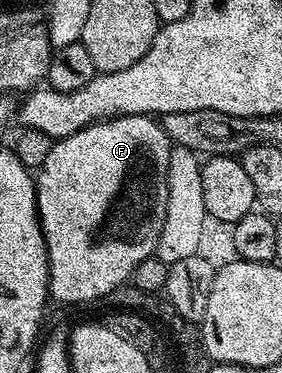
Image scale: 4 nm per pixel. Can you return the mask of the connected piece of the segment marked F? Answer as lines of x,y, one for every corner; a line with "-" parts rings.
118,114
115,118
105,118
102,122
91,122
86,128
53,141
50,156
46,156
46,160
34,174
36,212
40,216
40,227
44,233
44,242
48,246
48,293
53,303
65,302
68,306
76,306
79,302
107,299
118,287
125,285
131,279
134,268
138,268
142,260
155,255
163,221
166,220
167,169
170,168
172,150
172,141
164,131
163,125
155,117
146,114

